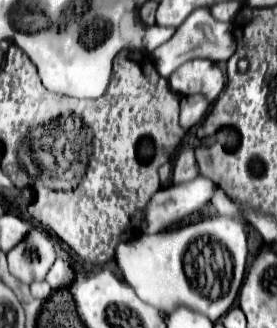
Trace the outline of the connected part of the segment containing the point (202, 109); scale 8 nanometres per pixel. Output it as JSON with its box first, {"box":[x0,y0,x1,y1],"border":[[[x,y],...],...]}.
{"box":[180,95,210,129],"border":[[[188,95],[182,99],[182,111],[180,111],[180,125],[184,129],[192,129],[196,123],[200,123],[210,107],[210,101],[202,95]]]}

